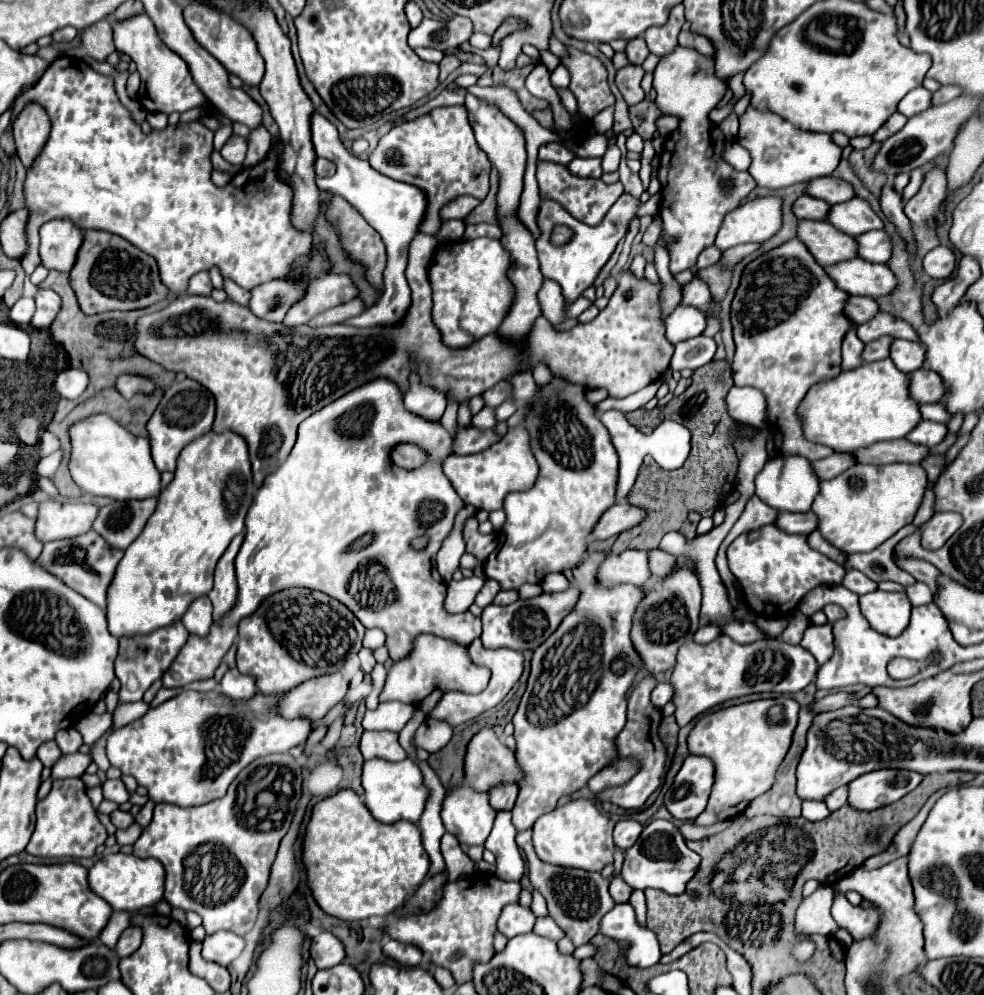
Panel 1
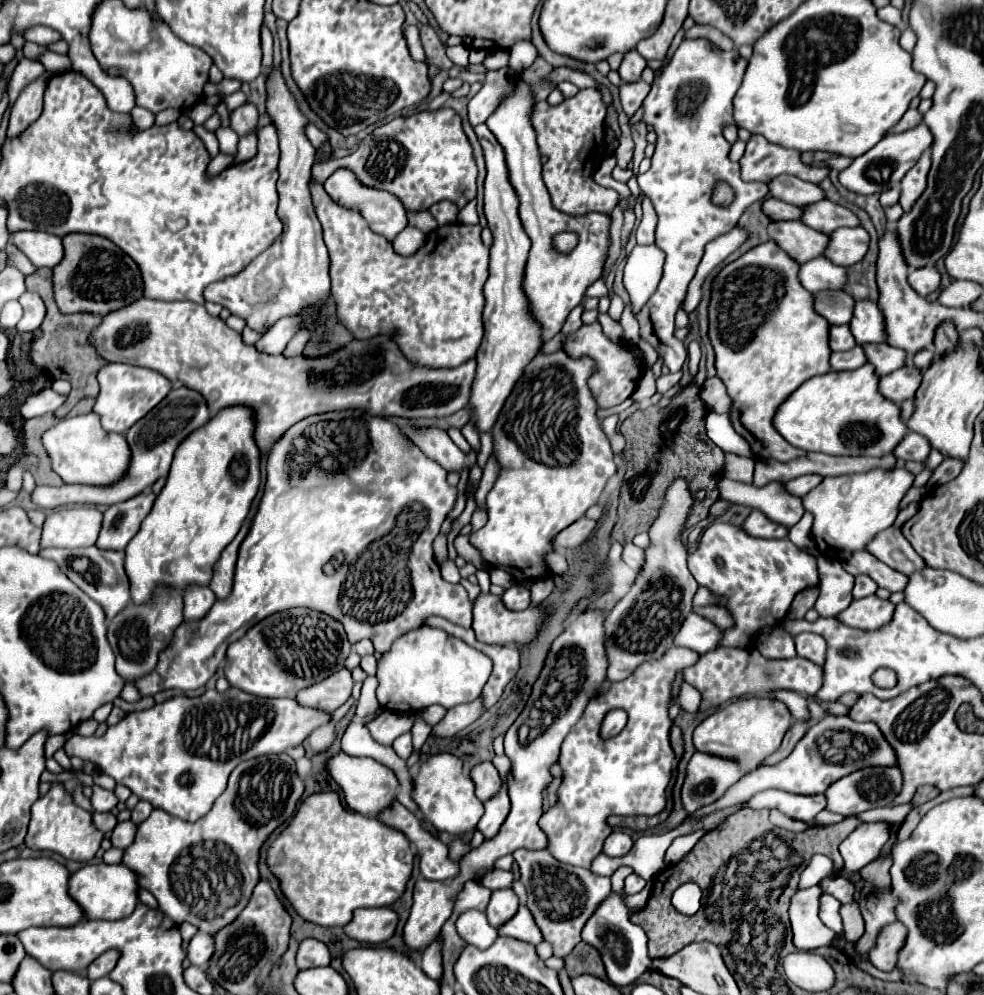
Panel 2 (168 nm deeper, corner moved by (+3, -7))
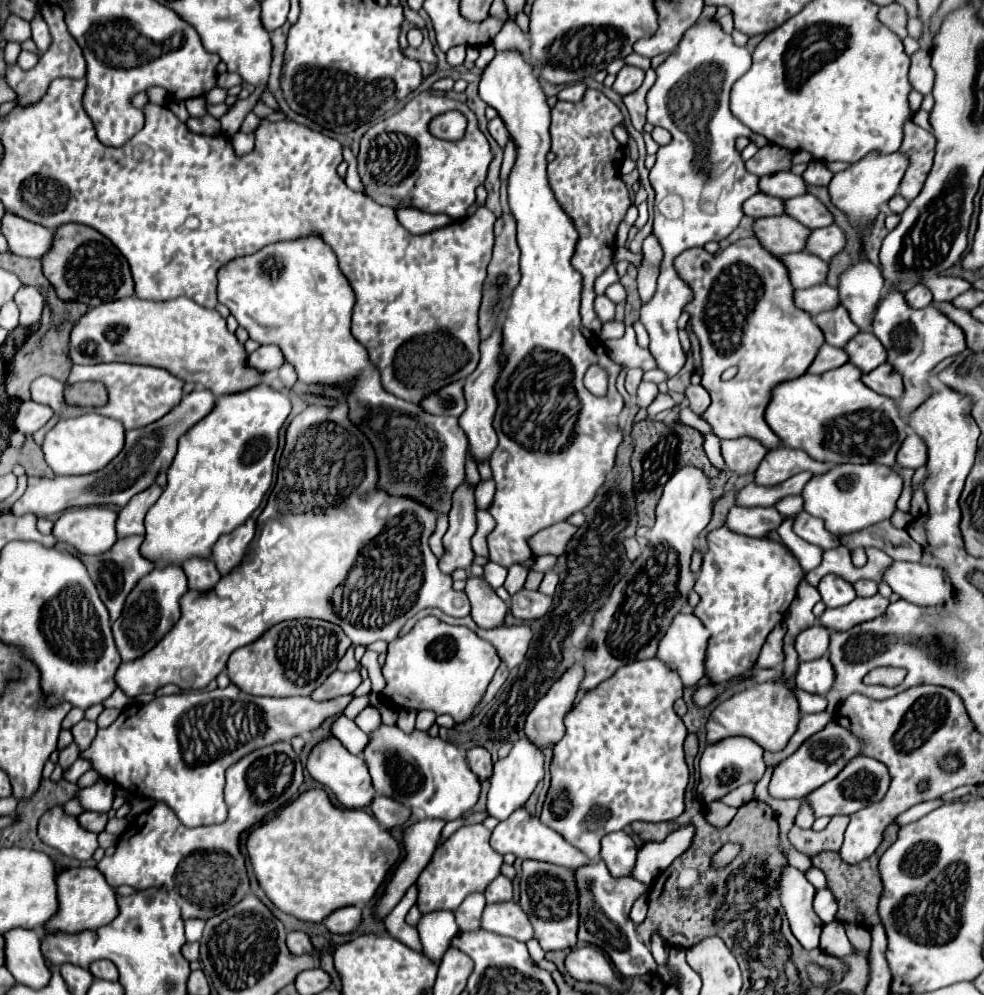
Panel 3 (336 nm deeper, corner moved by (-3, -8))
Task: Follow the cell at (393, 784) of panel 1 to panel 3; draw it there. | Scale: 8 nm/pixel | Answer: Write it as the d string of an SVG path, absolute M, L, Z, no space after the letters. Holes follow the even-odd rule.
M328 738L324 742L320 742L308 756L308 772L312 774L314 780L318 780L320 784L324 784L326 788L330 788L338 802L344 804L346 808L368 808L376 796L370 774L368 774L368 764L362 756L354 756L350 754L340 740L336 738Z

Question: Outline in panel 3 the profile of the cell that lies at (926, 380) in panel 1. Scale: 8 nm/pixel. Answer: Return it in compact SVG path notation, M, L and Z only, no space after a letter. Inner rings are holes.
M882 364L882 368L876 368L874 372L864 374L862 380L868 388L892 400L900 400L904 394L904 380L890 364Z

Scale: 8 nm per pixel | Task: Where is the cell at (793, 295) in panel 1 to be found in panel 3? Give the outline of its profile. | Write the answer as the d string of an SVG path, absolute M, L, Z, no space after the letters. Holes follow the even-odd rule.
M744 238L730 244L718 256L710 256L704 248L686 250L676 258L676 270L680 276L688 280L694 292L694 300L684 310L690 312L692 330L702 346L702 368L704 368L702 386L712 396L712 404L702 418L714 428L716 436L720 438L748 436L758 440L768 450L782 446L782 440L766 424L764 410L770 404L772 390L778 384L786 380L794 380L808 372L822 344L820 328L814 324L812 316L808 312L802 312L794 304L794 286L790 282L786 266L782 264L780 258L770 254L760 244L758 238ZM730 366L736 366L738 374L730 382L722 382L720 376Z

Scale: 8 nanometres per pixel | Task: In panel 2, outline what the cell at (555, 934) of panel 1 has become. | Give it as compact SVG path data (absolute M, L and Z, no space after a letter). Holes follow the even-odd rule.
M524 905L518 907L516 915L512 919L508 919L508 923L504 923L504 927L498 927L498 935L514 937L514 939L520 939L520 941L526 941L532 945L544 941L540 929L532 921L532 913Z

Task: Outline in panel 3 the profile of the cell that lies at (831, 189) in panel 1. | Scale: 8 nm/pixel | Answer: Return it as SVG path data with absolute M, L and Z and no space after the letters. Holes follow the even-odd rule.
M776 172L760 178L760 192L782 198L782 200L790 200L794 196L806 194L808 190L802 176L796 176L792 172Z

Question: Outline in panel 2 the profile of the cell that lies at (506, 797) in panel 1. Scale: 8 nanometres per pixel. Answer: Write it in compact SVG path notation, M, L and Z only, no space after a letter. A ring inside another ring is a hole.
M490 761L474 765L472 771L470 771L470 777L472 777L474 785L476 785L476 797L480 801L490 799L500 789L500 775L498 775L496 767Z

